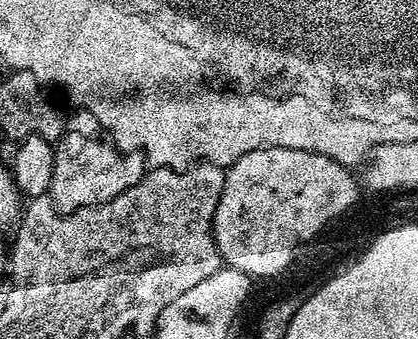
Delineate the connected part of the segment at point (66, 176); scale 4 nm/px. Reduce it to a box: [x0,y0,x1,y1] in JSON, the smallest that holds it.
[47,110,147,212]

